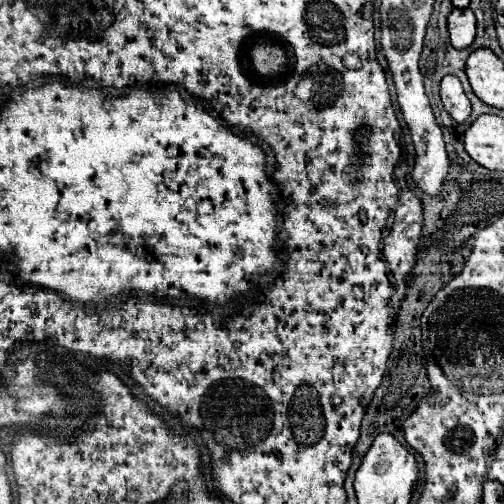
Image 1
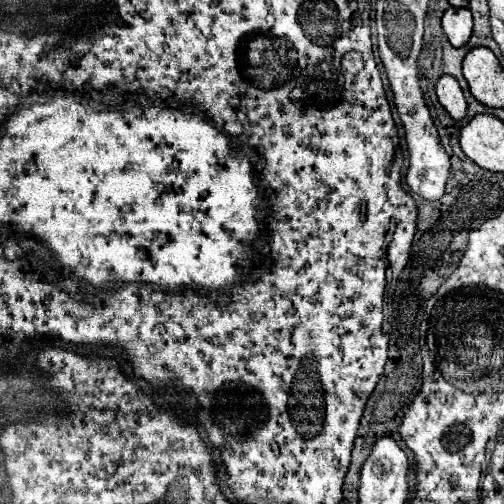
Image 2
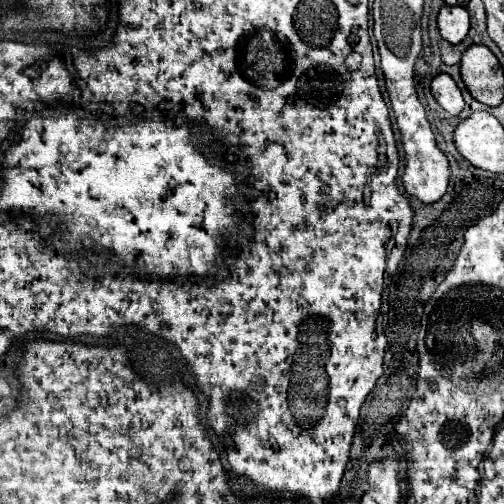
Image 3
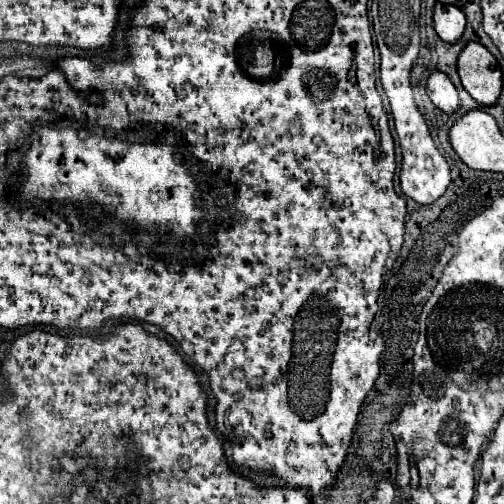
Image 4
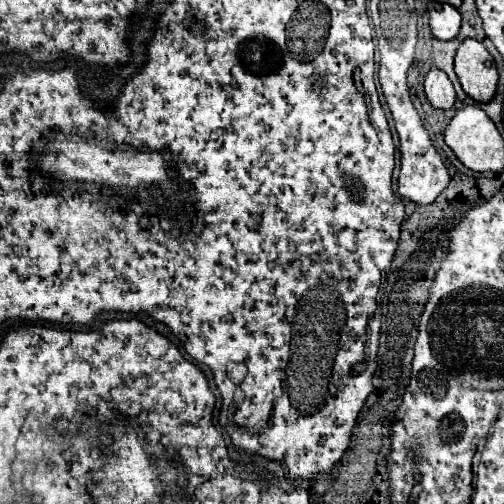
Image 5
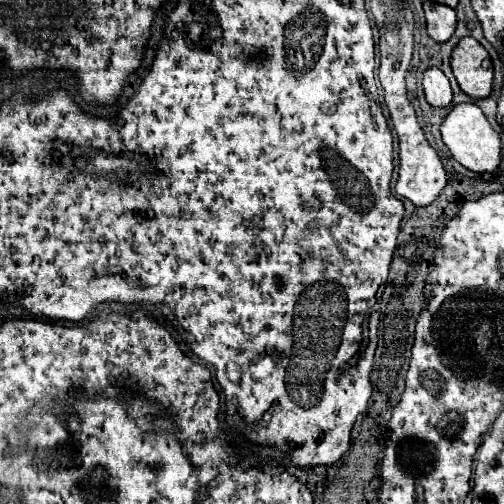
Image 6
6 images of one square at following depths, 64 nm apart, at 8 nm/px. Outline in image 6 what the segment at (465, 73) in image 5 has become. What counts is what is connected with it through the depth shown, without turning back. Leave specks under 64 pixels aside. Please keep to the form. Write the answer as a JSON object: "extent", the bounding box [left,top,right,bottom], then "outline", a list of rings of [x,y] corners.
{"extent":[450,36,492,98],"outline":[[[466,36],[458,42],[450,58],[458,86],[472,98],[486,98],[492,90],[492,62],[484,46]]]}

